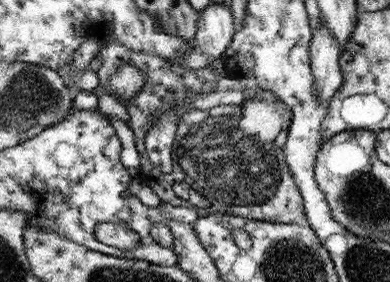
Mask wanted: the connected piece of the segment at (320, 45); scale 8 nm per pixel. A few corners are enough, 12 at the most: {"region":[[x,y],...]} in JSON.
{"region":[[329,30],[314,34],[317,100],[328,104],[344,83],[341,46]]}

